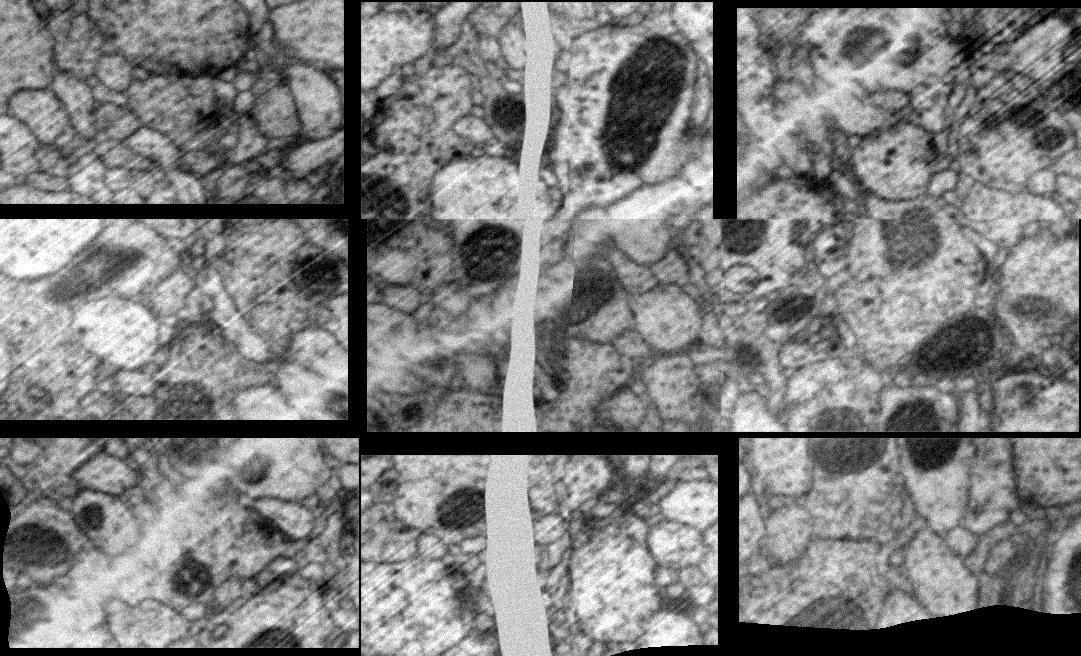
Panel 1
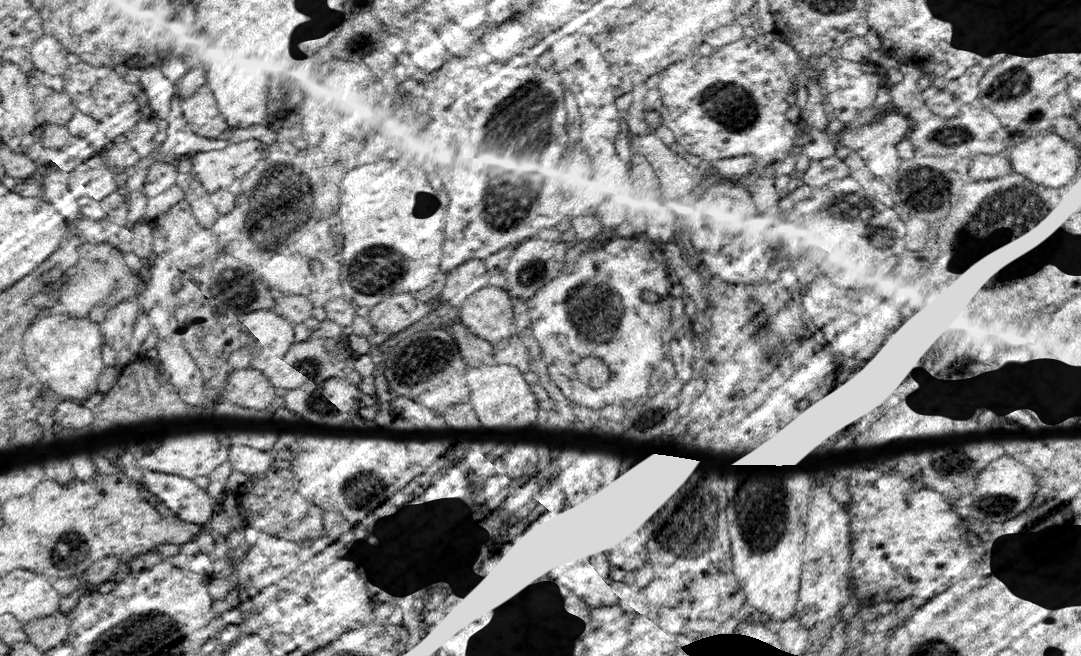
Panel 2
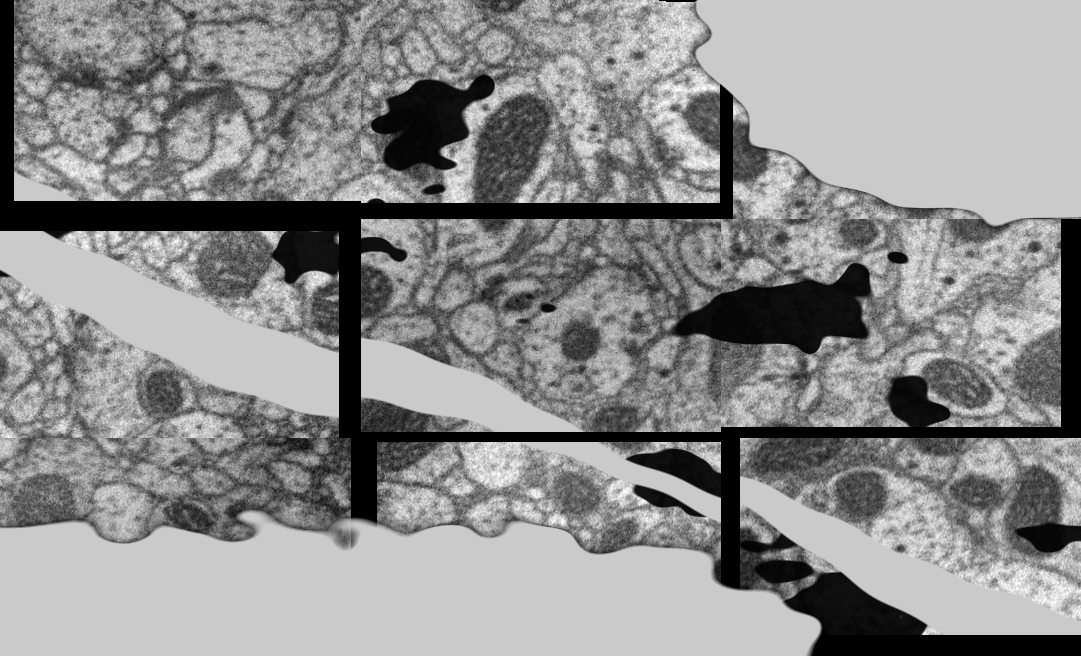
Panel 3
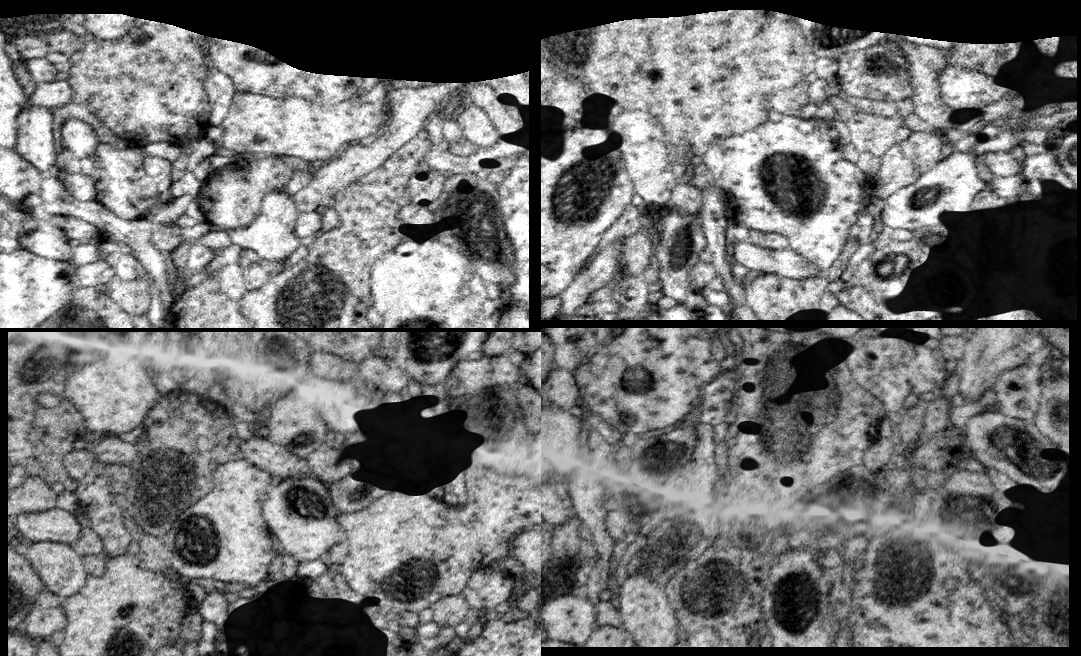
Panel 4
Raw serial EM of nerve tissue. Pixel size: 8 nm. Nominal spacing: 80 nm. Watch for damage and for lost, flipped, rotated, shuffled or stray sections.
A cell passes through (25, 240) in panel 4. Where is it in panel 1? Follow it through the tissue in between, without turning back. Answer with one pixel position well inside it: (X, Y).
(87, 177)

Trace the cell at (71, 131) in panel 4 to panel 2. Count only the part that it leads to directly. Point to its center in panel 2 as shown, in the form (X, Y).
(47, 54)

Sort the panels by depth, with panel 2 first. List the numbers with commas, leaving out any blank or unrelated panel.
2, 1, 3, 4

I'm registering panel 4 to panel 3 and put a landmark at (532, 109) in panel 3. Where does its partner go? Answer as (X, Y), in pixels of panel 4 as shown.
(602, 164)

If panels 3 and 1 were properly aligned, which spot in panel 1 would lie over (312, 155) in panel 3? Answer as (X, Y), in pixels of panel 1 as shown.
(409, 142)

